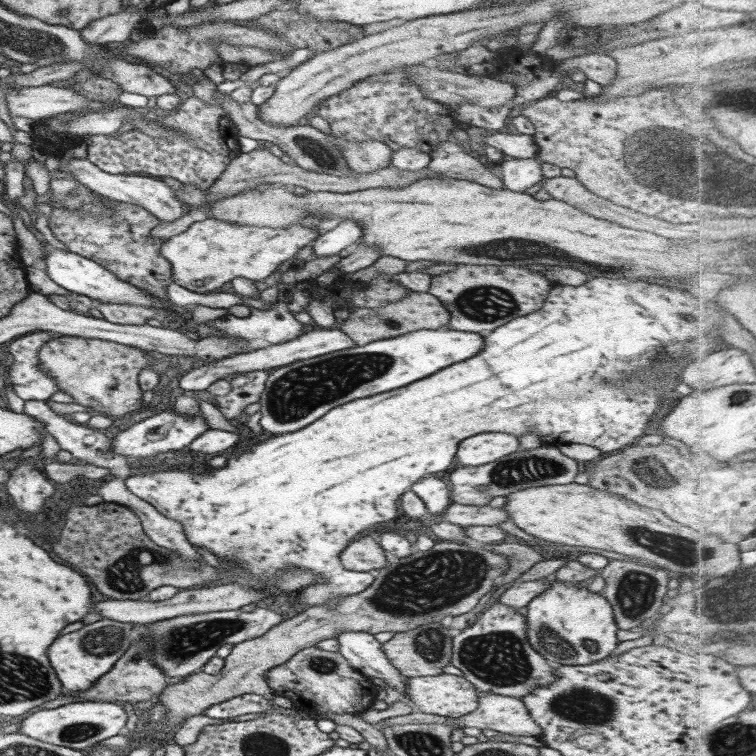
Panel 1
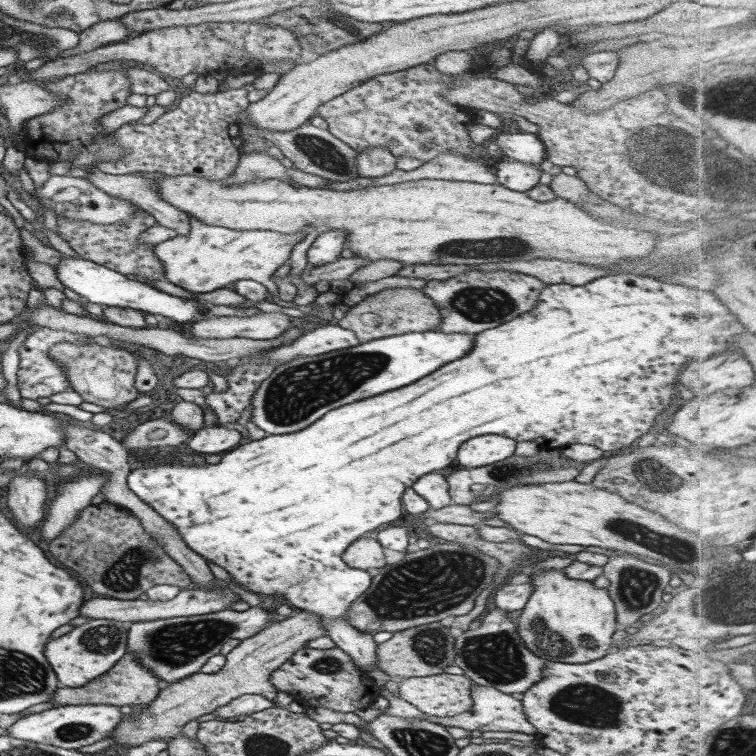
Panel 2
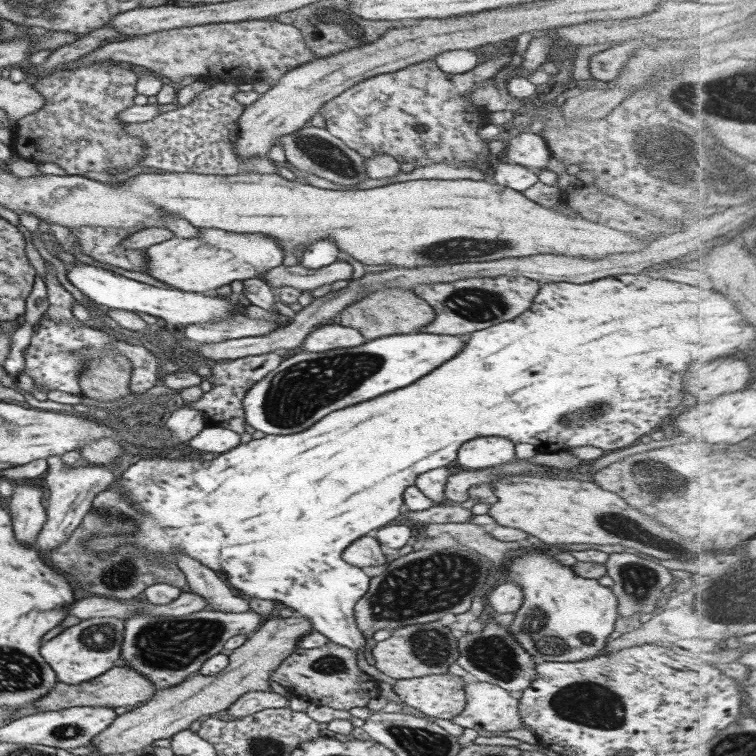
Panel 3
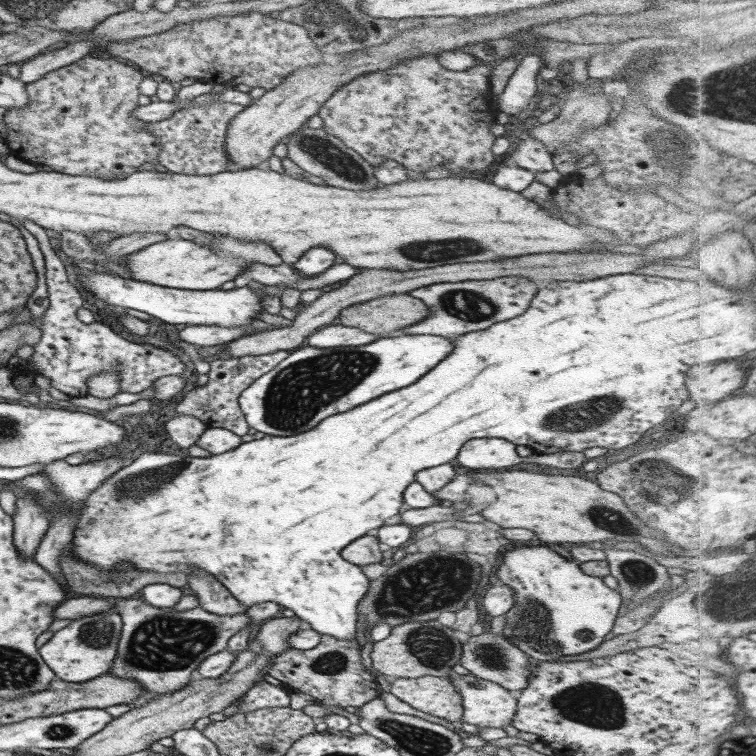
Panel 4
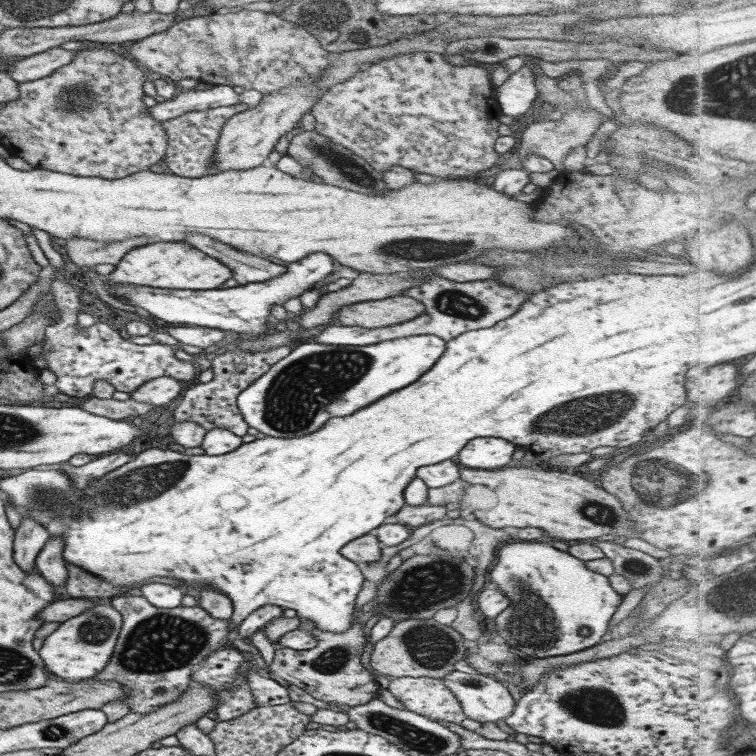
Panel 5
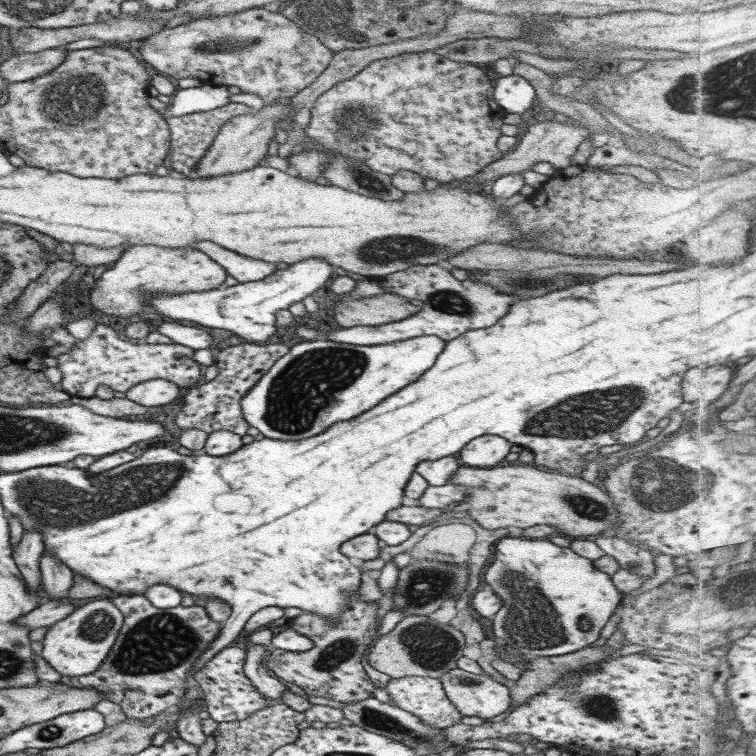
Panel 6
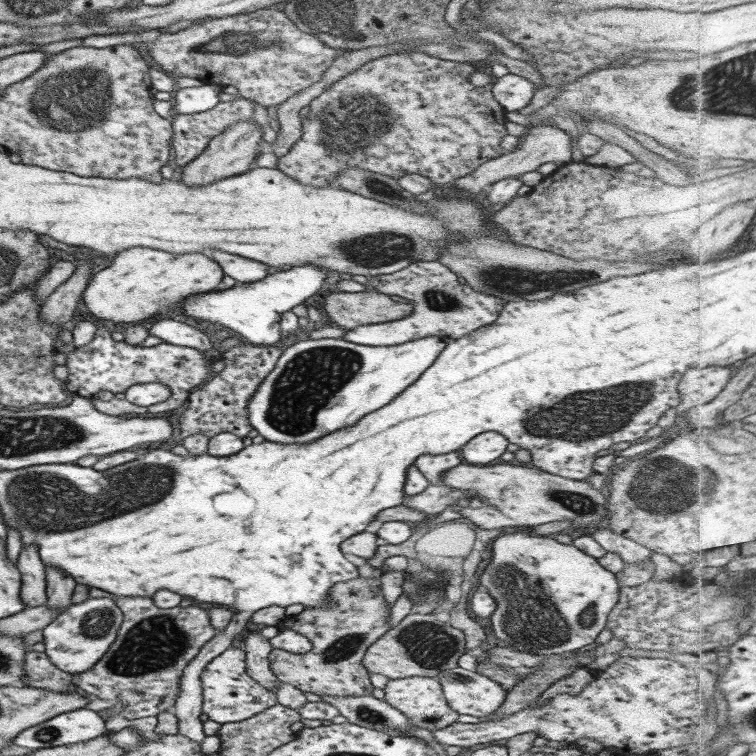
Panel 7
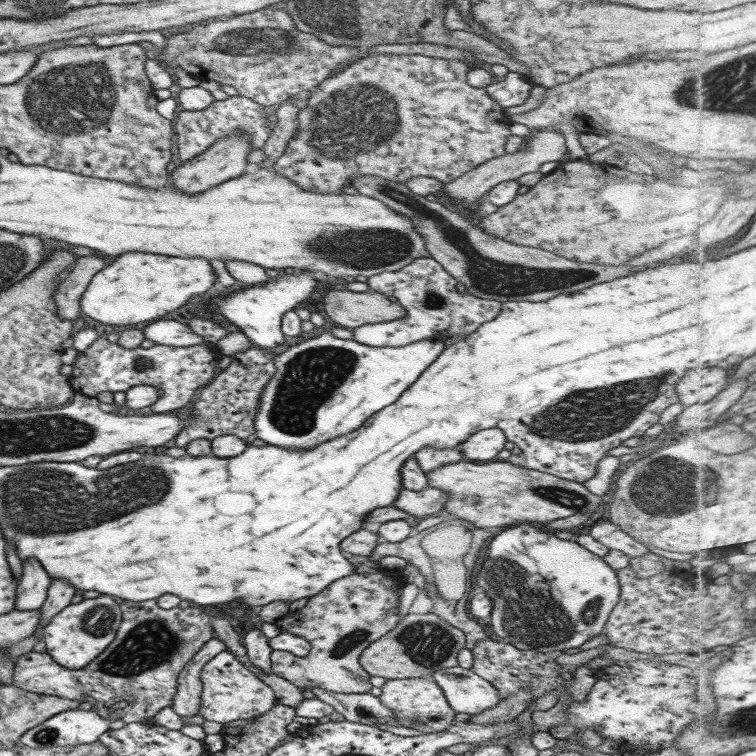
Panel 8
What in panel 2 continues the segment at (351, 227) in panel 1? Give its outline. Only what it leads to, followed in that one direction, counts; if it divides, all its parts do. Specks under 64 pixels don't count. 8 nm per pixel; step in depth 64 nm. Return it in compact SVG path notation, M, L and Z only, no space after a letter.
M342 230L319 233L306 251L309 267L321 266L336 260L337 255L345 254L345 234Z

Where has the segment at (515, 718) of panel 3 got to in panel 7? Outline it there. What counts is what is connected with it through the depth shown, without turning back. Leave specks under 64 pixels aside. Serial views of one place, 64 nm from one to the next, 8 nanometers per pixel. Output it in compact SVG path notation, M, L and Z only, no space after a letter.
M459 667L442 671L435 678L441 685L446 704L458 715L493 714L506 698L506 690L495 681Z

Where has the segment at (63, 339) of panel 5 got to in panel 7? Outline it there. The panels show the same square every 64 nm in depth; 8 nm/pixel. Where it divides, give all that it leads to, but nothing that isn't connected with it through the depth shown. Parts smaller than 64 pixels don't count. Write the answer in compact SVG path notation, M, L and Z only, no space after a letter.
M97 327L89 343L65 355L67 377L64 384L73 395L90 398L101 389L117 394L125 392L134 384L161 383L169 389L169 396L167 400L148 407L147 411L150 416L160 416L168 410L175 410L186 404L191 389L207 382L211 376L210 365L201 350L163 341L154 346L140 347L129 345L125 341L115 341L111 339L110 334L104 327Z

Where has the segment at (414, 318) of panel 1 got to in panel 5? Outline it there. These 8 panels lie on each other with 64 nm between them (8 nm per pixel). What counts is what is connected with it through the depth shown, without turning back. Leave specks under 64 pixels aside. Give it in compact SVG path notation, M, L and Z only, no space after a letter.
M396 295L382 300L355 302L337 310L337 320L343 326L358 326L365 329L385 328L399 322L407 322L423 314L423 304L405 295Z

